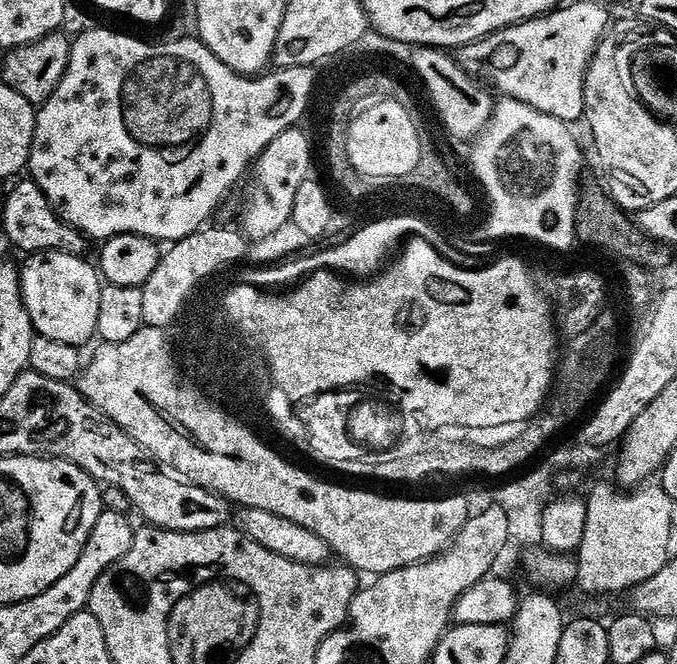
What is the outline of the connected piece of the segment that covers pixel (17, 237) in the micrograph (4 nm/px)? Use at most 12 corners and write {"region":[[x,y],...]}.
{"region":[[35,180],[4,204],[24,254],[84,256],[89,237],[61,218]]}

